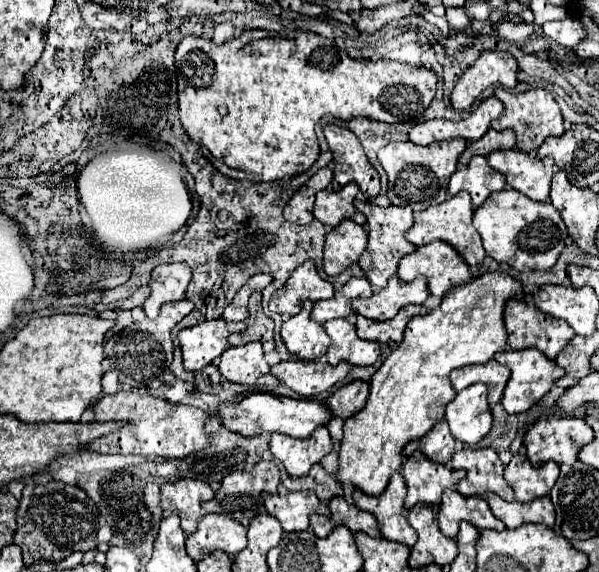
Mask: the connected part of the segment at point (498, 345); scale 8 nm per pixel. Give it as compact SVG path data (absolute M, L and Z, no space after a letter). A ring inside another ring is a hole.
M488 272L466 286L458 286L458 290L452 290L436 310L428 312L426 316L412 318L412 322L404 330L402 344L382 362L380 370L372 376L366 406L344 422L344 440L338 450L336 474L340 482L350 482L370 496L378 496L382 494L382 490L386 490L390 476L402 466L402 448L406 446L406 442L422 438L426 432L430 432L432 426L444 418L446 404L456 396L456 390L450 386L448 374L454 368L466 364L484 364L492 360L494 354L506 350L502 312L508 298L522 300L522 284L506 272Z

